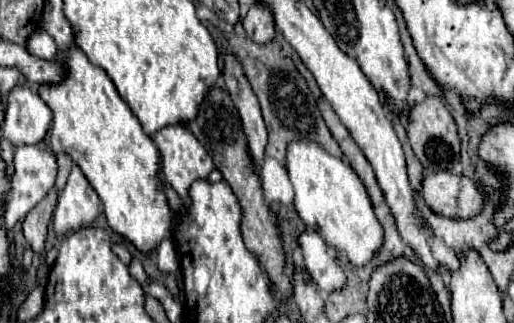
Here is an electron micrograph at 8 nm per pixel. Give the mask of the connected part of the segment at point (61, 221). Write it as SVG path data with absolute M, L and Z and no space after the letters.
M73 164L71 176L67 180L65 190L59 196L57 208L53 212L53 228L57 236L69 234L83 226L95 222L101 214L101 200L87 182L85 174L79 166Z

